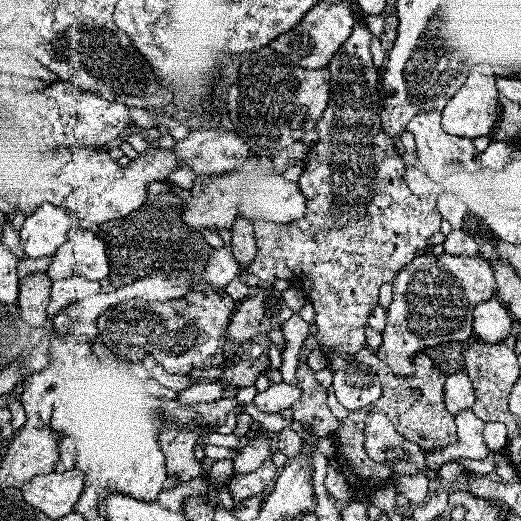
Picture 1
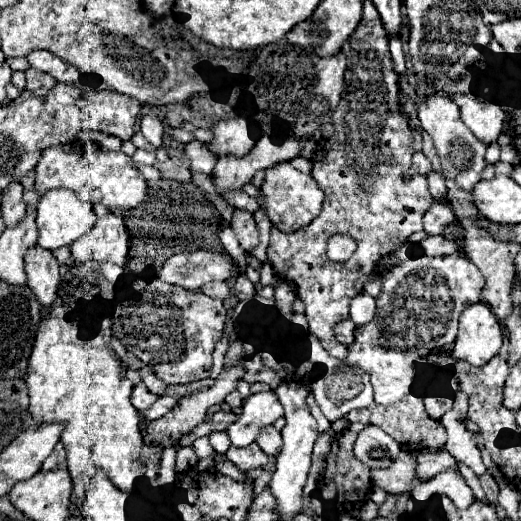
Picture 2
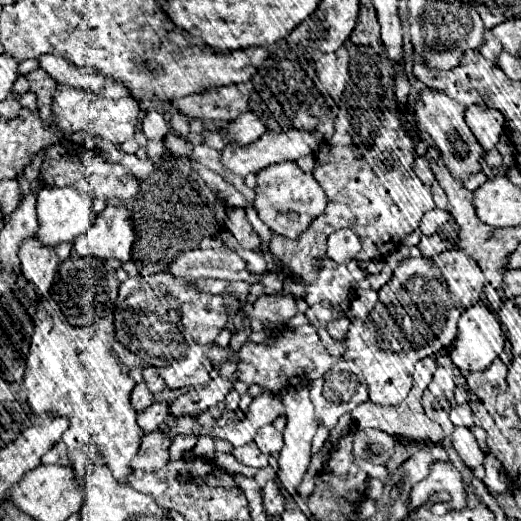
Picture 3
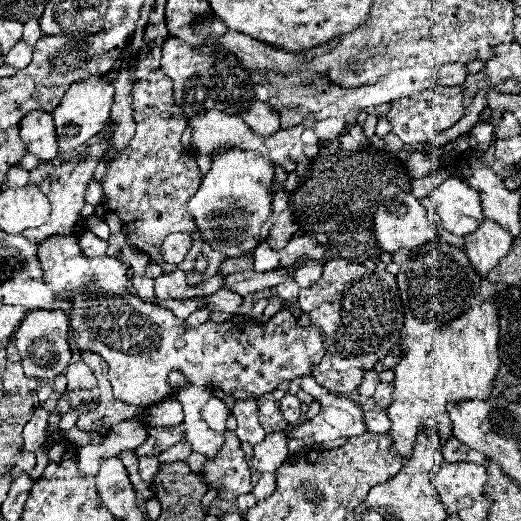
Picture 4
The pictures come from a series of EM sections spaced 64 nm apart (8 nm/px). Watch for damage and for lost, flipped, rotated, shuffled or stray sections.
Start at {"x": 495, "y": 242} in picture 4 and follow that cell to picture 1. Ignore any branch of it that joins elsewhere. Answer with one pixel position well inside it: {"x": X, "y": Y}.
{"x": 35, "y": 291}

